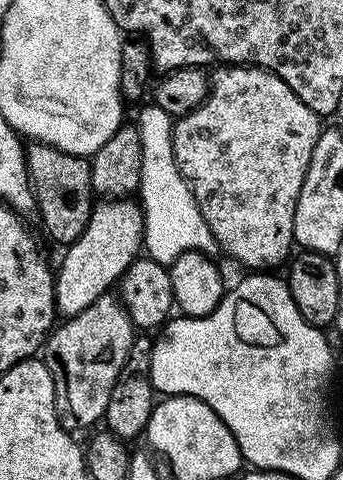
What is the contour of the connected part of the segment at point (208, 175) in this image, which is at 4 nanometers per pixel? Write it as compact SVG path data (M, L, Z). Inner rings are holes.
M221 65L216 68L217 72L212 72L211 82L209 85L209 95L201 104L199 104L191 113L180 116L173 124L173 141L174 141L174 159L178 163L179 173L186 179L187 185L190 187L191 193L194 195L195 201L198 203L199 212L203 215L203 220L207 223L207 227L214 235L214 240L221 251L225 250L231 258L243 266L249 267L245 269L277 269L281 262L284 264L290 258L291 252L294 250L293 230L295 229L295 205L299 201L299 189L303 189L303 181L307 177L307 169L311 165L311 153L315 153L315 141L319 141L323 130L322 116L315 114L311 109L307 109L307 105L303 105L303 101L299 101L299 97L295 97L295 93L287 84L284 83L274 71L264 71L262 67L252 65Z

